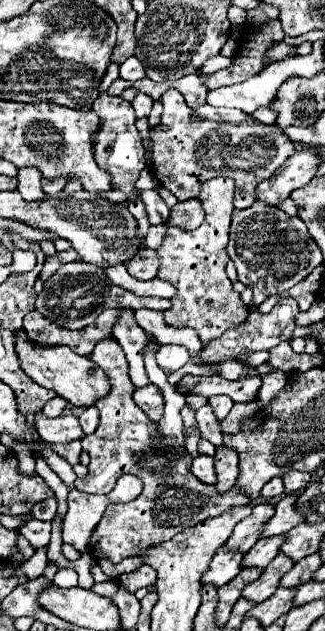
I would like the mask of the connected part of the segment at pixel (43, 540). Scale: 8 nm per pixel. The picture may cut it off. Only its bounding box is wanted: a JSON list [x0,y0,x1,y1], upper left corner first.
[20,519,52,549]

